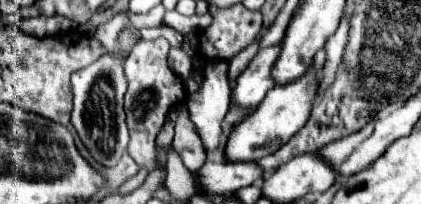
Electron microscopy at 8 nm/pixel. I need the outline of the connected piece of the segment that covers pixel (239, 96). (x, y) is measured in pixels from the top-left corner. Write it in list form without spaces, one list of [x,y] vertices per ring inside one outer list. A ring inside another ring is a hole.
[[[279,46],[263,48],[255,54],[243,74],[237,78],[235,88],[231,90],[231,106],[255,108],[265,94],[275,86],[271,80],[271,66],[279,54]]]

